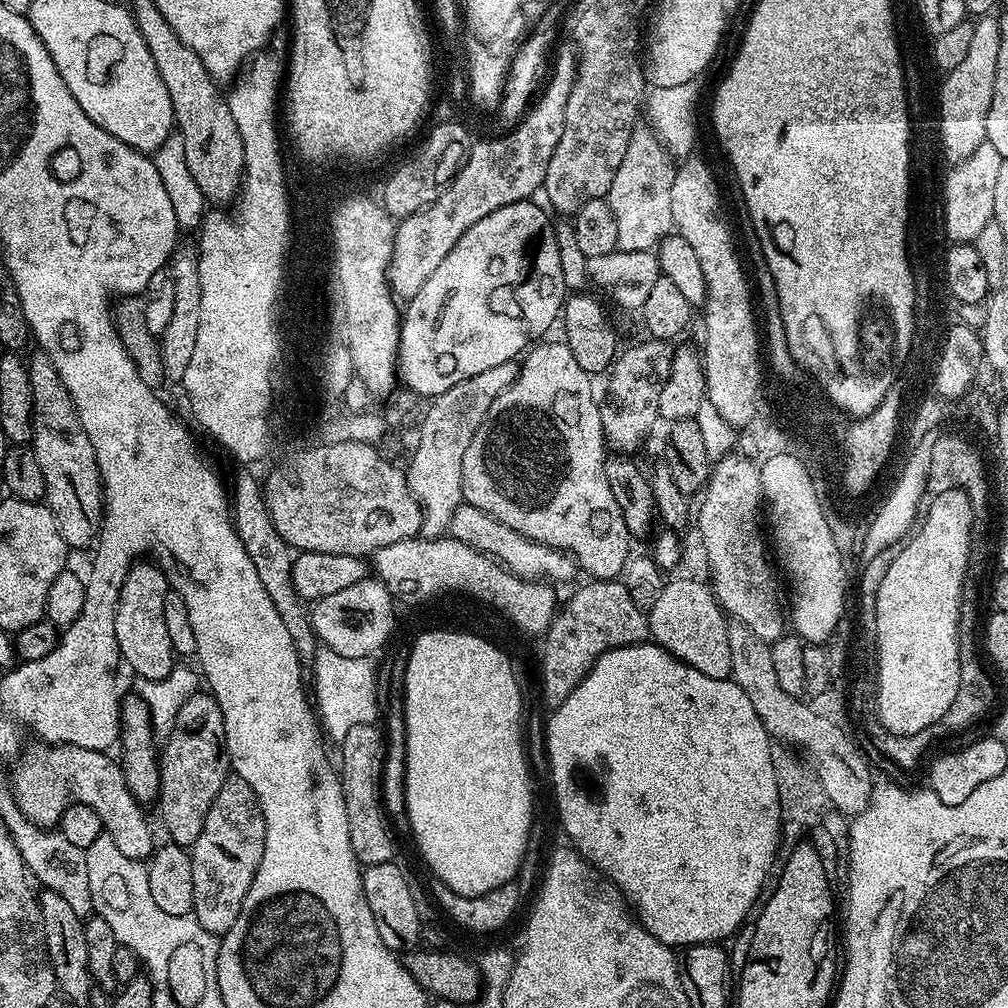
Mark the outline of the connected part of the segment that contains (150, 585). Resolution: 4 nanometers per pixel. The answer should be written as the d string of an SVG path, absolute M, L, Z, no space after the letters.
M137 562L126 574L126 582L122 582L122 590L118 594L114 634L118 638L123 663L129 664L140 675L141 681L166 678L166 674L170 674L178 664L174 646L170 646L170 634L166 630L163 609L169 590L170 585L162 569L152 562Z

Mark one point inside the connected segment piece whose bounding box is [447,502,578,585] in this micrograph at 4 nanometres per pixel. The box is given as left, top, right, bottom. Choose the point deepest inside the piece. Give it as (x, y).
(470, 525)

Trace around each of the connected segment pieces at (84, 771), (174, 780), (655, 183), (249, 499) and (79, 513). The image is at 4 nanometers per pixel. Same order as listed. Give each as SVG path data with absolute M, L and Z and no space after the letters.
M32 742L32 745L25 747L19 753L16 765L10 771L10 785L14 799L18 804L18 809L32 823L36 823L40 829L55 829L60 823L62 814L71 804L81 804L90 806L98 818L102 818L102 826L106 835L126 854L128 858L144 862L151 857L154 851L152 844L152 828L148 825L148 820L144 817L145 809L136 801L134 794L126 786L124 769L120 767L115 759L111 760L108 752L98 750L86 750L82 746L73 744L46 744L43 742Z
M197 690L178 710L172 731L162 744L160 758L160 820L168 831L167 839L183 848L192 844L203 832L211 803L230 775L228 751L224 741L222 710L207 691Z
M647 127L632 132L630 145L623 155L622 165L611 182L607 202L617 219L619 251L651 251L673 231L671 213L671 187L676 177L673 157L664 151L663 144Z
M248 472L242 473L237 478L236 485L233 488L231 485L230 488L230 511L234 530L242 546L246 546L246 554L250 554L250 562L254 562L254 570L258 570L258 578L262 586L266 586L266 594L270 594L270 602L274 602L274 610L278 610L278 615L282 617L286 630L290 630L290 638L294 638L294 646L300 655L301 665L315 665L318 651L316 631L312 629L309 609L294 590L292 582L294 550L276 532L264 501L259 479L256 481Z
M36 350L33 353L33 356L29 355L26 360L32 391L30 447L38 458L38 466L42 466L42 478L46 482L44 500L48 509L54 514L54 522L69 549L76 550L86 547L88 543L91 545L100 534L100 471L94 446L90 446L90 438L86 438L86 430L82 430L82 422L78 422L76 407L62 378L58 378L58 370L54 370L54 362L50 362L45 352Z

